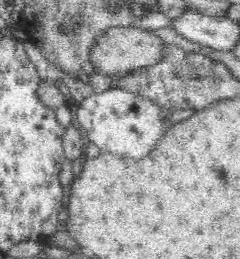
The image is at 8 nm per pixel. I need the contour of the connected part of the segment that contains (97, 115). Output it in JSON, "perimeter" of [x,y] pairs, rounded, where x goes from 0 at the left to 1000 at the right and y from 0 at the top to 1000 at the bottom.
{"perimeter":[[[496,344],[388,359],[342,394],[304,402],[304,440],[321,448],[329,502],[371,533],[375,552],[408,564],[421,583],[563,614],[613,598],[654,548],[658,521],[713,475],[708,463],[671,456],[692,436],[646,405],[621,405],[604,378],[571,378],[567,363]]]}

